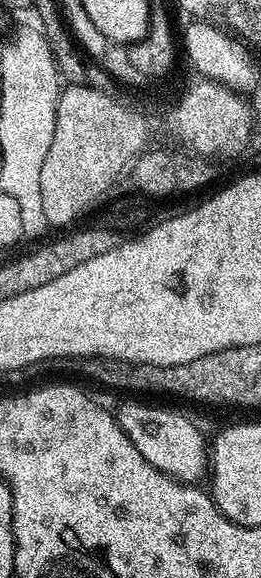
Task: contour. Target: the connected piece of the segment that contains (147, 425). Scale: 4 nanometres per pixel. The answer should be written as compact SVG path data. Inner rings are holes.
M125 405L116 410L115 416L122 431L135 443L139 455L151 463L159 472L186 483L200 482L200 477L210 472L211 449L207 437L197 430L197 425L189 417L176 413L173 409L156 409L153 405Z

